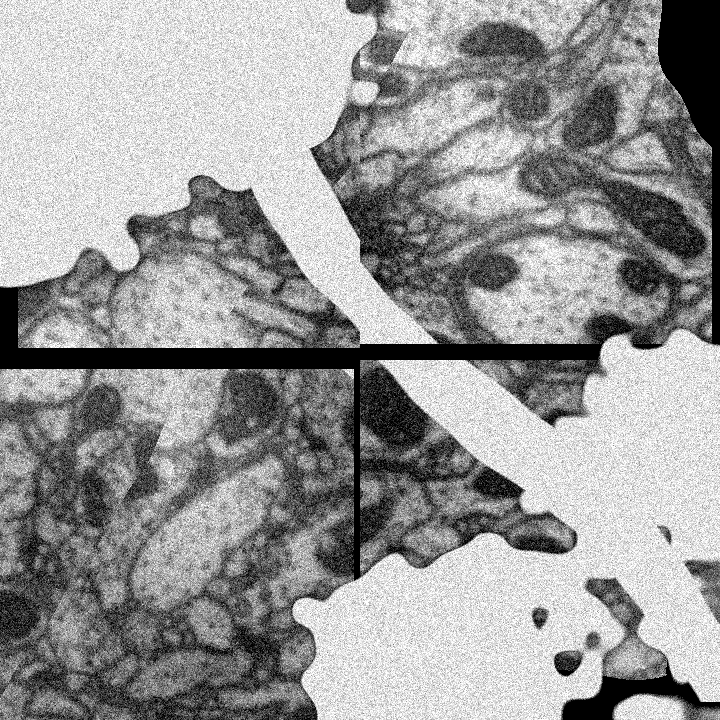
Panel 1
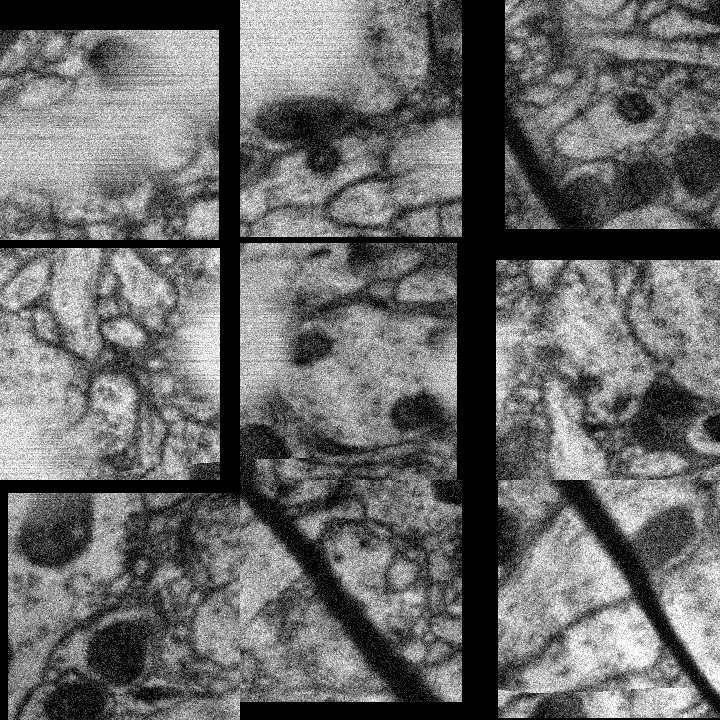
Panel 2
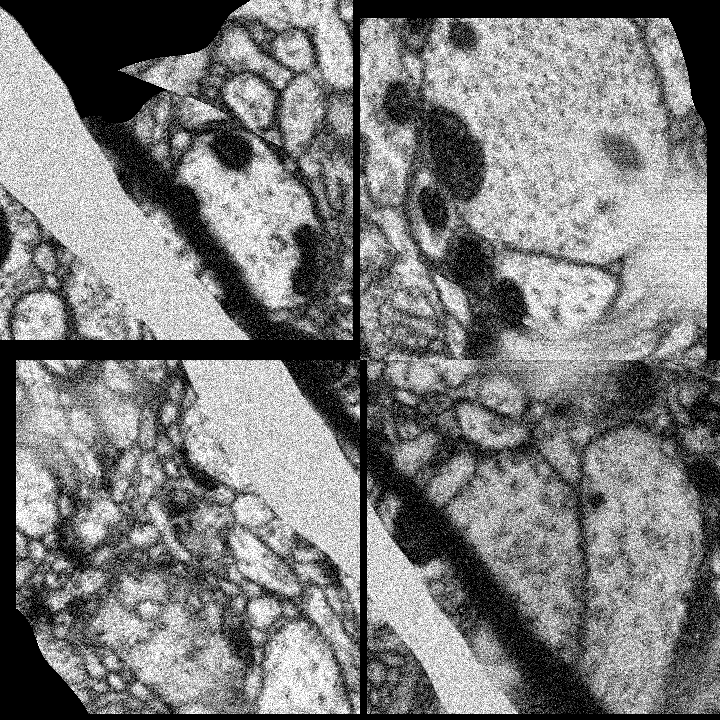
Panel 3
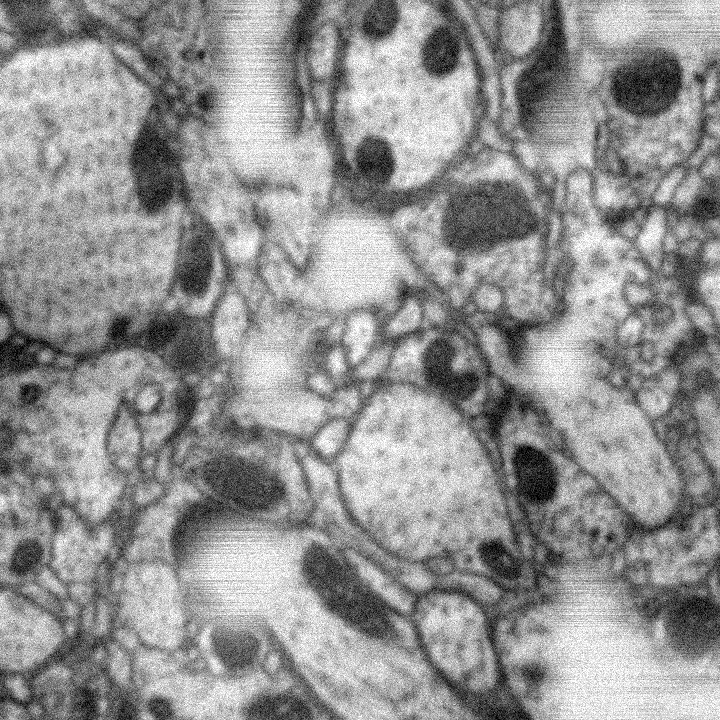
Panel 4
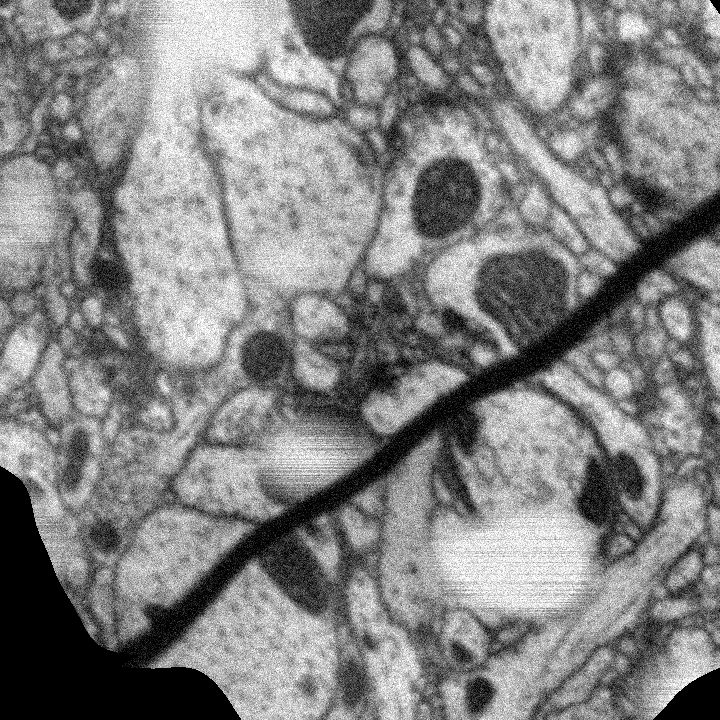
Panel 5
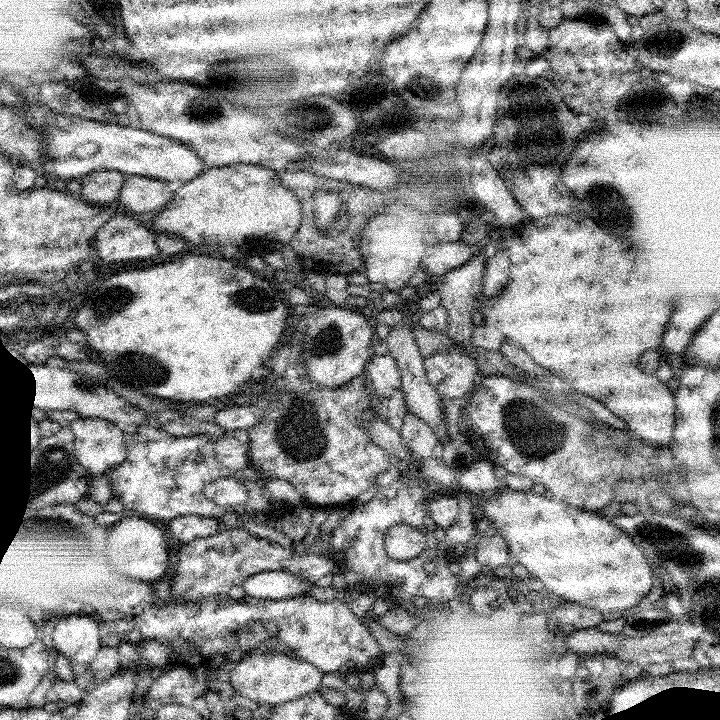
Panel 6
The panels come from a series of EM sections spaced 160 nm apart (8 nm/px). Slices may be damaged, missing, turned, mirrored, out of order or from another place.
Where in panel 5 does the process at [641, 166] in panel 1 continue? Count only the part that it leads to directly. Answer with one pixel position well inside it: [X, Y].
[465, 643]

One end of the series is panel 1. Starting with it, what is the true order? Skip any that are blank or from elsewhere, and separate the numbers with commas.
1, 4, 2, 6, 3, 5

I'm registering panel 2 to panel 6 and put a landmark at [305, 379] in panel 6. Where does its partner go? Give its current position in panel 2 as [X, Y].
[246, 433]

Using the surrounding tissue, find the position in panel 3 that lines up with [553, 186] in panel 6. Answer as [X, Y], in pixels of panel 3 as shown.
[577, 459]

